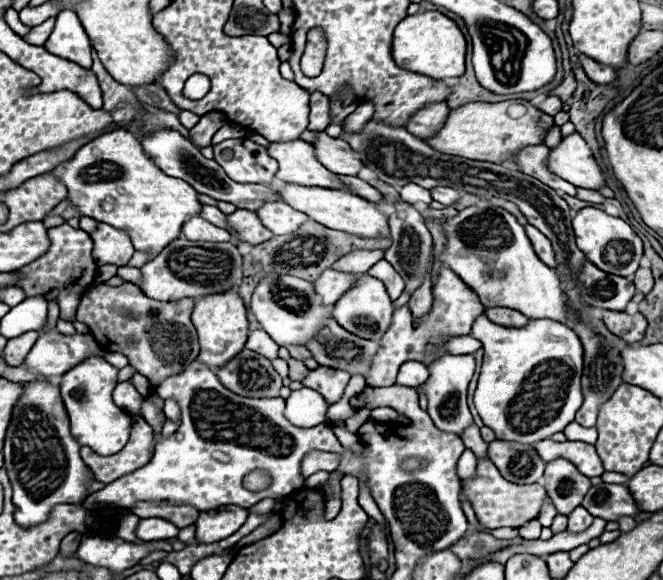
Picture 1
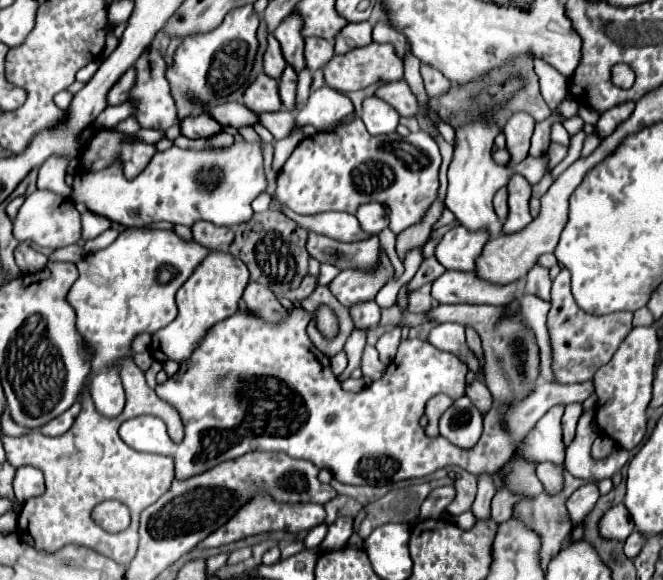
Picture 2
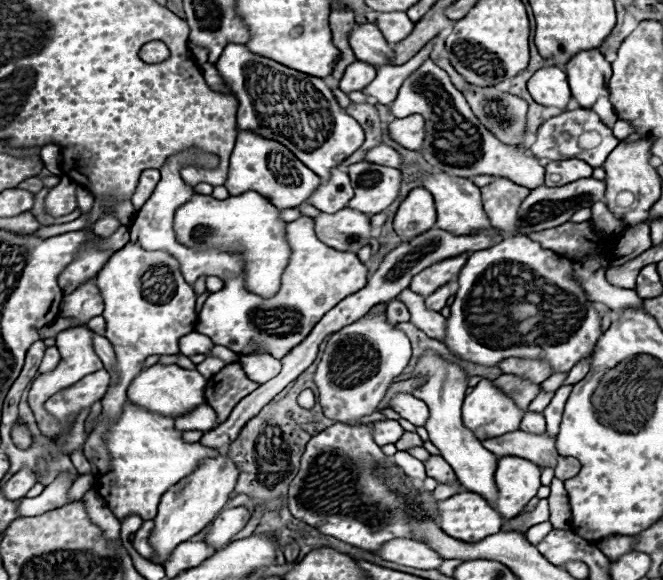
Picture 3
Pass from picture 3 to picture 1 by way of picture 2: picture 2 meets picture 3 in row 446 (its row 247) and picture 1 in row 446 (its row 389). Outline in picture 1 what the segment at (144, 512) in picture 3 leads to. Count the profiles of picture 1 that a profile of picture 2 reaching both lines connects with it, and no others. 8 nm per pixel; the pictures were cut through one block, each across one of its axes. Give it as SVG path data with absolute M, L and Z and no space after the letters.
M104 358L84 360L80 368L72 368L60 380L62 400L66 404L70 422L72 422L72 436L82 446L90 446L96 454L110 456L124 448L128 442L128 432L132 426L132 416L112 402L112 390L118 384L118 368L108 364Z

